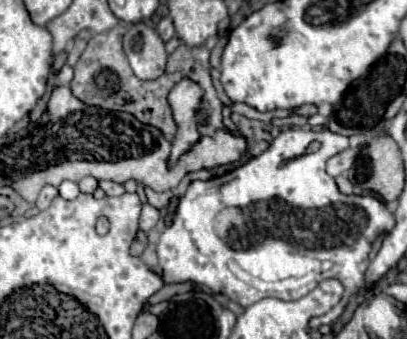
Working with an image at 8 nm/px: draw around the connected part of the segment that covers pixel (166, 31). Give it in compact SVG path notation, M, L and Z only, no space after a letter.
M161 18L161 22L155 26L155 30L157 30L157 34L159 34L165 42L175 36L175 24L171 22L171 18Z

